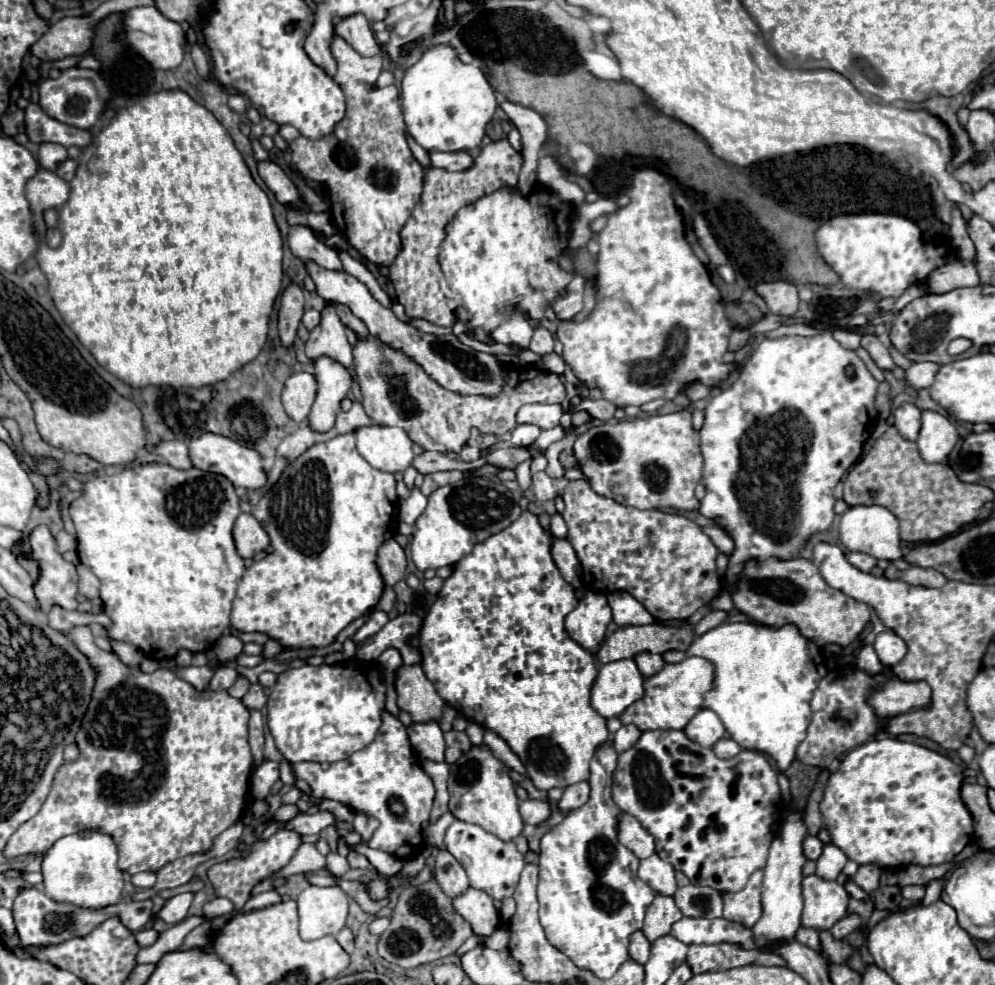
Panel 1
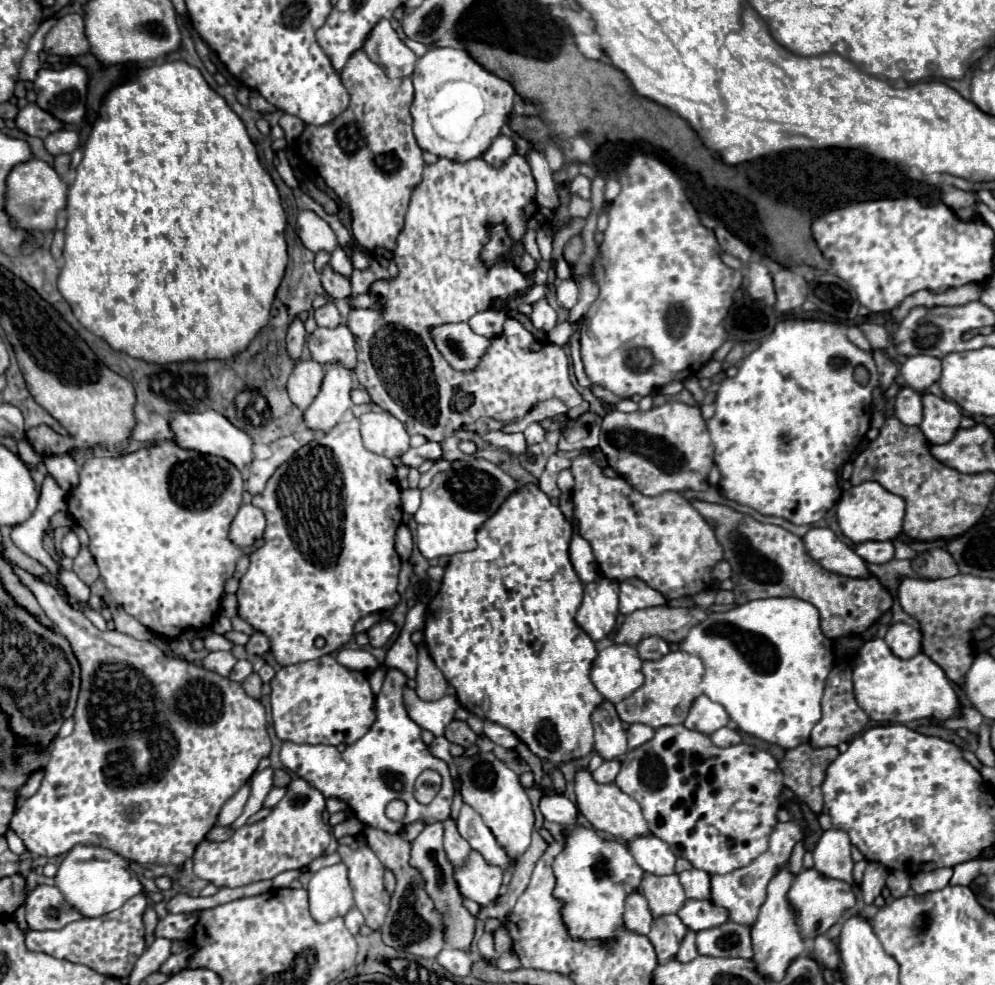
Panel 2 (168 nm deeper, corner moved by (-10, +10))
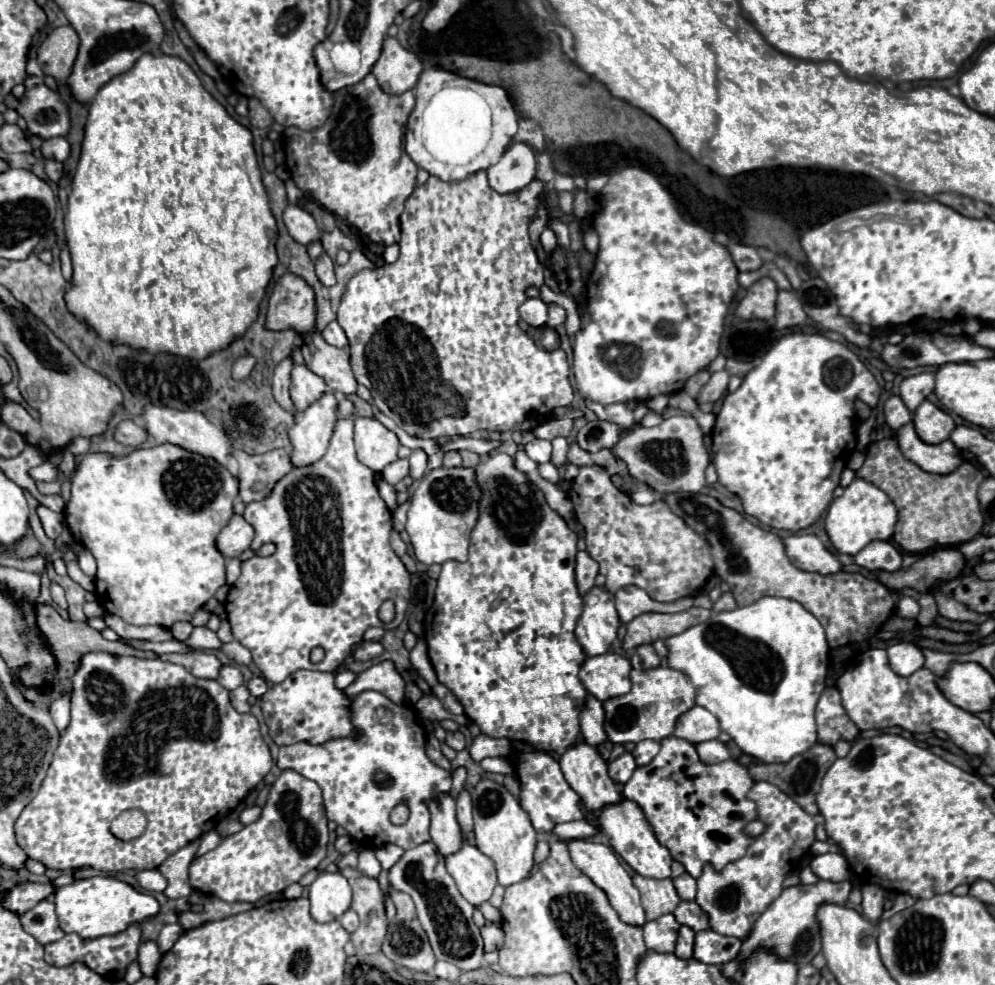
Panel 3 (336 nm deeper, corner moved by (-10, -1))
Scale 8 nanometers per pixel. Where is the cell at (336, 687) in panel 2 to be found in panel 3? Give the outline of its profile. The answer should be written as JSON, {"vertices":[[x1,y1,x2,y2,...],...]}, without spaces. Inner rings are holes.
{"vertices":[[296,670,284,682,268,688,260,698,260,708,270,736,278,746,290,746,302,740,322,744,330,738,348,736,354,730,350,720,350,700,334,686,334,674,330,672]]}

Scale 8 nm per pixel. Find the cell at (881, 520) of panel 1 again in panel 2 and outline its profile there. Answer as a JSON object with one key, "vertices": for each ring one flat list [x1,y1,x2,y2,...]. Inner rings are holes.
{"vertices":[[866,481,858,487,846,489,836,505,836,511,842,533,856,545,864,541,896,541,898,535,902,533,904,499,886,491,880,483]]}

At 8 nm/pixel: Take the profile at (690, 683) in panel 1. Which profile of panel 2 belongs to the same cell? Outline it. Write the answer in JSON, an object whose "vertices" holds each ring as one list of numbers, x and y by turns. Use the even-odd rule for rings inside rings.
{"vertices":[[670,651,660,661,644,661,642,673,646,677,644,685,636,689,632,697,616,703,616,711,620,719,626,723,644,723,654,729,682,723,688,717,688,711,694,699,702,695,700,681,704,675,704,665,700,657,684,653,684,651]]}

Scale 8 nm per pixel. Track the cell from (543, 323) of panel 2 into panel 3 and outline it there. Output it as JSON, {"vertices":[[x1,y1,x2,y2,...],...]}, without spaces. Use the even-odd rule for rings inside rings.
{"vertices":[[528,298,524,304,520,304,518,312,526,324,536,326,536,328,544,326,548,318,548,306,540,298]]}

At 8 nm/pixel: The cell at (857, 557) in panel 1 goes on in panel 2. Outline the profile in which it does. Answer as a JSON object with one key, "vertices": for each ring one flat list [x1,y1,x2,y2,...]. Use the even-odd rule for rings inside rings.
{"vertices":[[866,541,856,545,856,553,866,563,886,563,894,557,894,547,890,541]]}

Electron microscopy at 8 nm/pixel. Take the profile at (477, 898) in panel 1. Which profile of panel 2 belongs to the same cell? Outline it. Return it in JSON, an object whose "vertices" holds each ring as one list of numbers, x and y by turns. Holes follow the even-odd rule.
{"vertices":[[472,851,470,859,464,867,458,869,456,881,460,893,478,905,488,905,498,899,498,891,502,885,502,869,488,865,480,853]]}

